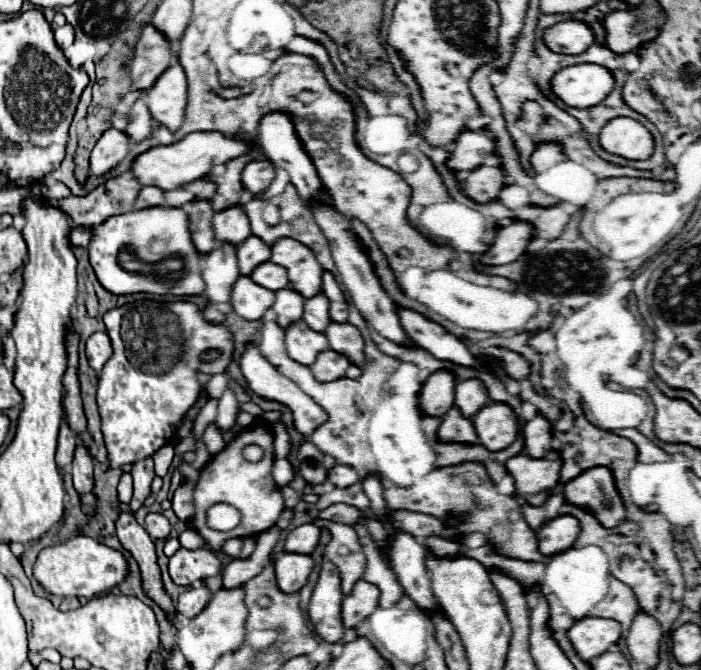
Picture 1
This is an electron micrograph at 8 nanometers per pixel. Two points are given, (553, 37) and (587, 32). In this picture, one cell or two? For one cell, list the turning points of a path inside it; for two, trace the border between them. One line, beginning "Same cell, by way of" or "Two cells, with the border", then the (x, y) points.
Same cell, by way of (570, 35)

